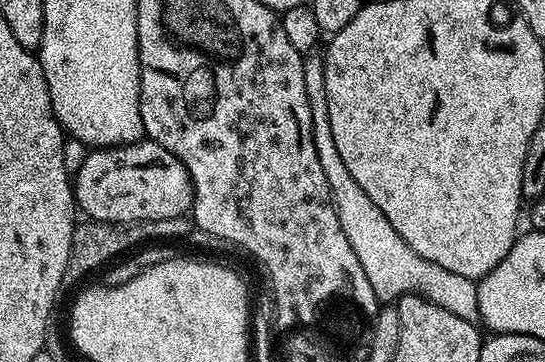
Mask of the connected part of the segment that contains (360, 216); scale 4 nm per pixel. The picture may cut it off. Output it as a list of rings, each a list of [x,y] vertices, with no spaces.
[[[312,52],[304,59],[304,79],[306,80],[306,100],[310,100],[310,124],[314,132],[314,148],[318,148],[318,160],[322,164],[322,172],[326,172],[326,184],[330,184],[332,203],[338,212],[338,224],[342,224],[342,232],[346,232],[346,240],[350,240],[350,248],[354,248],[354,256],[362,263],[362,272],[366,272],[366,280],[370,280],[370,288],[374,288],[377,299],[381,303],[395,303],[403,294],[419,294],[428,302],[438,304],[438,308],[446,308],[446,312],[454,312],[467,322],[480,322],[478,308],[478,282],[475,278],[458,276],[458,272],[446,272],[438,264],[418,256],[398,232],[394,232],[394,224],[382,216],[382,208],[358,188],[358,180],[350,176],[338,147],[334,144],[334,132],[330,132],[330,108],[326,104],[326,84],[324,83],[324,60],[319,53]]]

